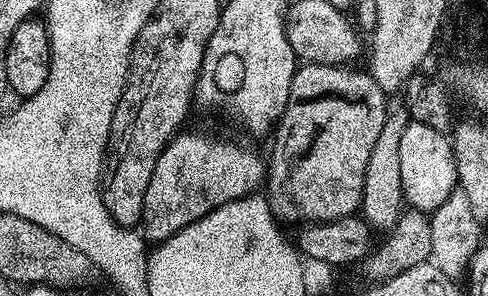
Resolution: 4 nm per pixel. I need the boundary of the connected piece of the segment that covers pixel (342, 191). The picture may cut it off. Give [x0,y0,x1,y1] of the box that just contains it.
[267,63,387,223]

